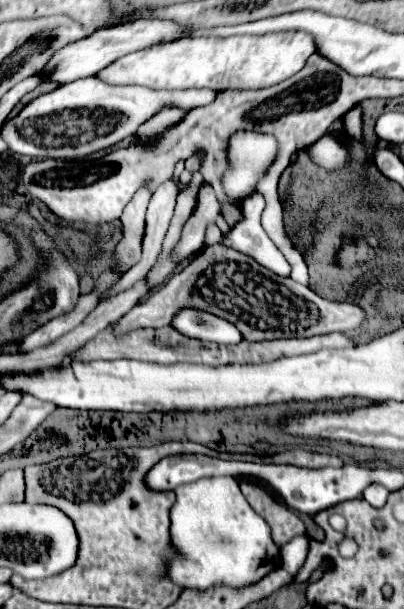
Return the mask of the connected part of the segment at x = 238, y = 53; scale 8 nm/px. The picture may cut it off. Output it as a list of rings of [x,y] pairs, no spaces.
[[[306,33],[180,39],[128,53],[96,73],[96,77],[108,85],[142,85],[148,89],[262,89],[282,83],[298,73],[314,51],[316,45]]]

